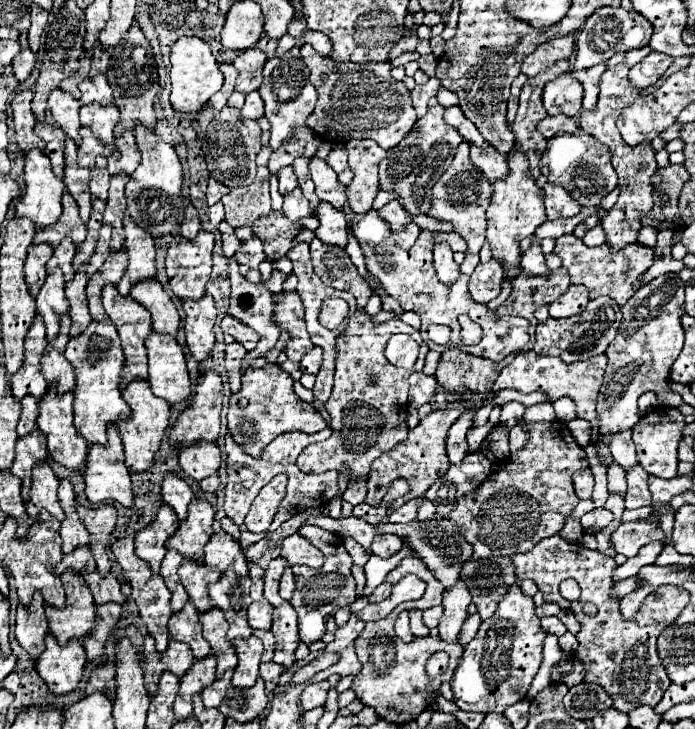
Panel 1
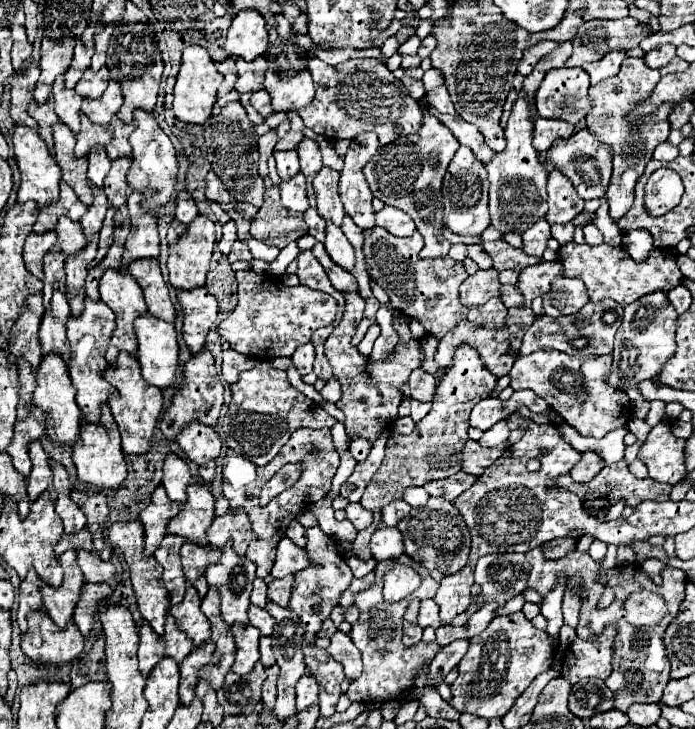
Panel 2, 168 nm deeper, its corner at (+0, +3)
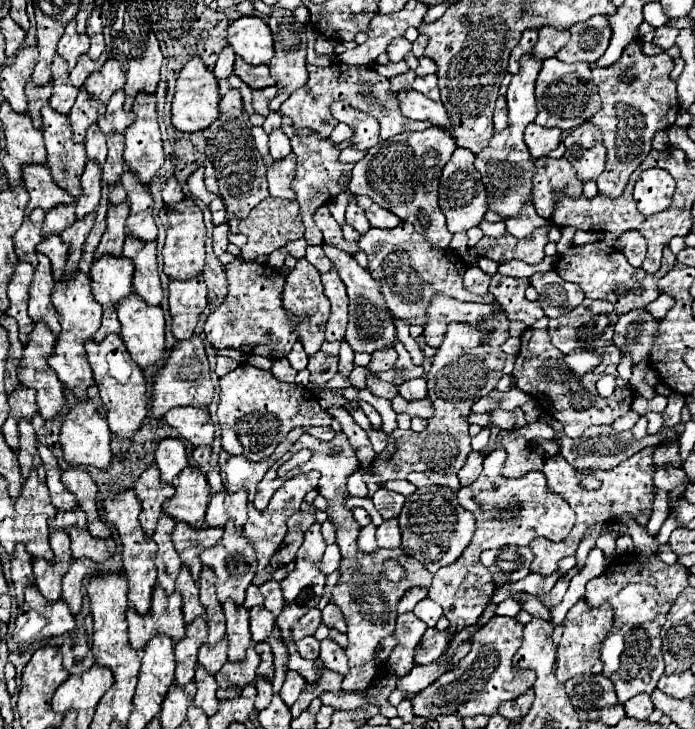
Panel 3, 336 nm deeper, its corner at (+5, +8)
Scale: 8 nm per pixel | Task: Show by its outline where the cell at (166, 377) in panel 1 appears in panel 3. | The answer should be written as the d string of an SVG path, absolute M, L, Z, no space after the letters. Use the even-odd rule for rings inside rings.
M135 292L117 304L117 316L121 322L121 338L139 368L149 368L165 356L165 316L159 306L145 304Z

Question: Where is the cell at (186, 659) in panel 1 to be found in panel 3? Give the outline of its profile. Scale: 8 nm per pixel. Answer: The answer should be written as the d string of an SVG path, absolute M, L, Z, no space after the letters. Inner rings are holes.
M155 584L153 604L149 616L137 614L137 610L127 612L129 624L129 642L133 650L143 650L151 636L165 634L173 642L179 642L185 636L185 620L181 616L181 596L173 592L167 596L159 584Z

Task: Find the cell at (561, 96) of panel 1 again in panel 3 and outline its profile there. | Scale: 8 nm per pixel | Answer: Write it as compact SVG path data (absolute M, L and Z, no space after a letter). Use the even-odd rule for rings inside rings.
M557 58L543 60L543 68L539 72L537 86L535 86L535 96L537 96L537 108L539 108L535 122L541 126L557 126L561 130L573 130L581 126L601 106L597 86L593 86L591 82L591 68L585 62L565 64Z

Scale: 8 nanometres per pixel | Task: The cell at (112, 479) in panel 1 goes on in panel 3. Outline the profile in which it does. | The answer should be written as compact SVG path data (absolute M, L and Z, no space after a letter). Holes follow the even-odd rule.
M89 398L87 402L77 402L73 406L73 410L67 414L67 418L61 426L61 436L59 436L59 444L63 448L63 458L71 468L93 466L93 468L107 470L111 466L111 458L113 458L109 440L111 440L111 430L107 424L107 412L99 398Z

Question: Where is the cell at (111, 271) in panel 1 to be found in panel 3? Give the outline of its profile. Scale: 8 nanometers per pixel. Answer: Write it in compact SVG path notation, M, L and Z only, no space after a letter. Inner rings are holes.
M123 202L123 204L117 204L113 208L109 208L107 212L107 230L95 250L95 260L99 260L101 256L121 256L121 248L123 248L123 242L125 242L125 220L129 216L129 206Z

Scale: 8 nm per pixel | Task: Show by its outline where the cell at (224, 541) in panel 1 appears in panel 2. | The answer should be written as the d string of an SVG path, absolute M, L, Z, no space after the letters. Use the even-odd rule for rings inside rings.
M236 509L236 511L226 511L220 517L214 517L212 525L208 527L208 539L214 549L222 549L228 543L228 539L232 539L234 551L238 555L244 555L252 539L252 529L246 511Z

